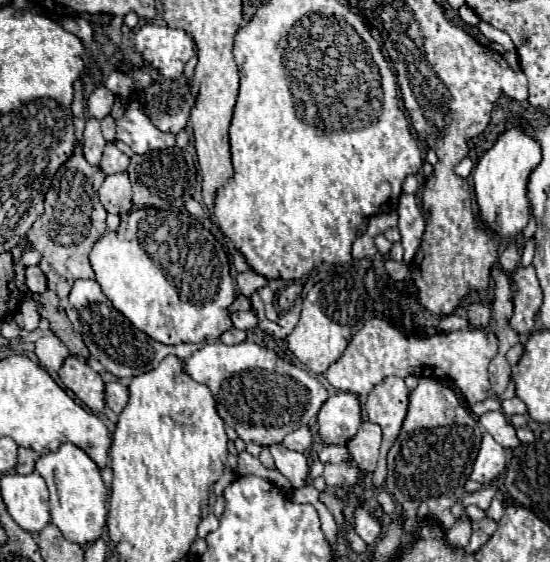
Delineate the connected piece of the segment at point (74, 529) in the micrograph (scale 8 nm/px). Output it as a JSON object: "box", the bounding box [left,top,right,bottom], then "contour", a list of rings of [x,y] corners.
{"box":[36,444,106,546],"contour":[[[62,444],[58,452],[38,458],[36,472],[48,484],[52,524],[60,528],[62,536],[80,546],[98,540],[106,526],[106,488],[98,466],[74,444]]]}

